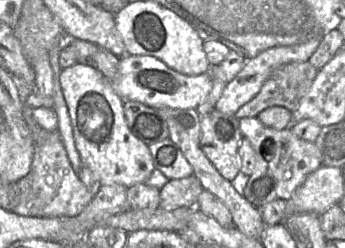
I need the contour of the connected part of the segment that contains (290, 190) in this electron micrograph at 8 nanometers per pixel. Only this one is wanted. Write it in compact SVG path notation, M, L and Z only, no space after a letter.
M258 117L239 120L243 138L248 139L256 153L253 173L242 181L242 195L258 210L267 203L284 199L288 201L307 176L322 165L321 153L315 142L298 138L290 128L276 130L265 126Z

